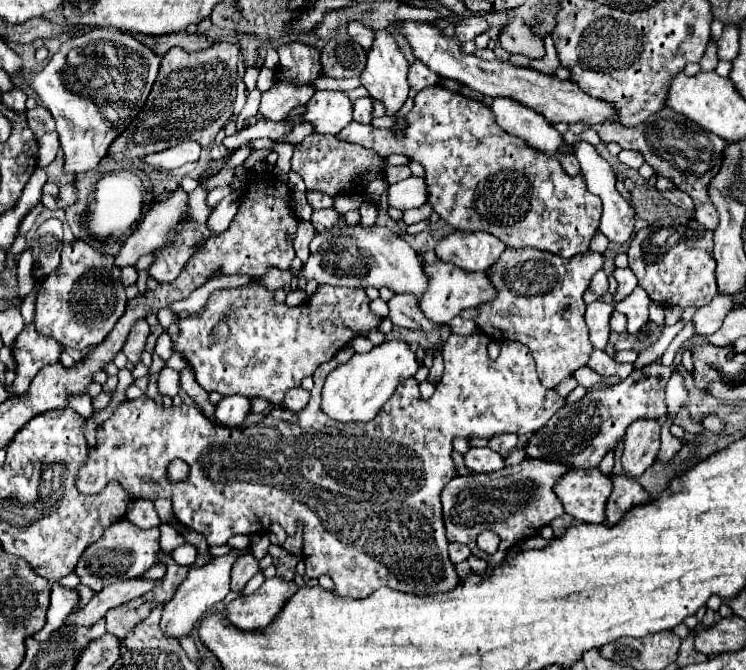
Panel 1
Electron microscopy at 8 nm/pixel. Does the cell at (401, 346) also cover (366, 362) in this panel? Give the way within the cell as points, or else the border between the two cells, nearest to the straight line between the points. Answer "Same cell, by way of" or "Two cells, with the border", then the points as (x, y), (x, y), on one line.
Same cell, by way of (383, 358)

